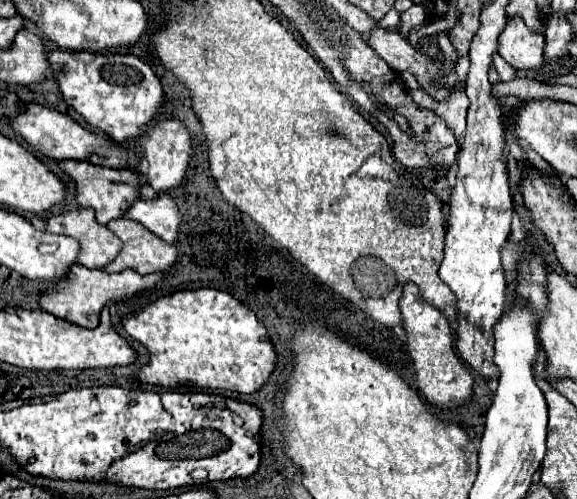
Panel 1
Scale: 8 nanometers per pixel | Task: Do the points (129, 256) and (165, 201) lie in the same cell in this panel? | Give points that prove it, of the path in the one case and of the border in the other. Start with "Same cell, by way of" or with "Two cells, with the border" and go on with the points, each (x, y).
Two cells, with the border (123, 217), (139, 222), (140, 225), (143, 225), (149, 232), (158, 236), (161, 240), (174, 245)

